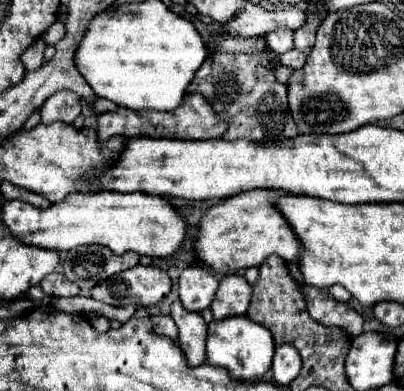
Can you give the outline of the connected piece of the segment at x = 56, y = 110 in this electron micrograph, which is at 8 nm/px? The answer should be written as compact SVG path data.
M61 90L47 98L39 112L43 124L51 124L57 120L71 124L81 114L81 98L69 90Z

